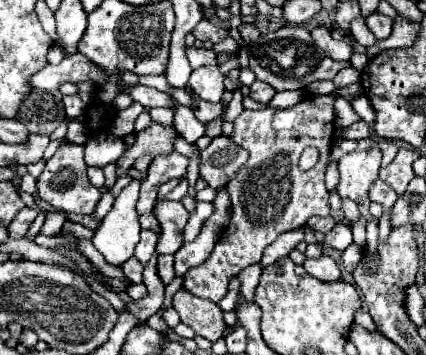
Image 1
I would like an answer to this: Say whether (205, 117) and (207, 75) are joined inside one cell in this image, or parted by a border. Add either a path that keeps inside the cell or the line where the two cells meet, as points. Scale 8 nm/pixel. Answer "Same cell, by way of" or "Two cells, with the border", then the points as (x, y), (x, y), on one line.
Two cells, with the border (188, 85), (190, 85), (194, 89), (194, 92), (200, 98), (202, 98), (202, 100), (213, 103), (218, 103), (222, 101)

